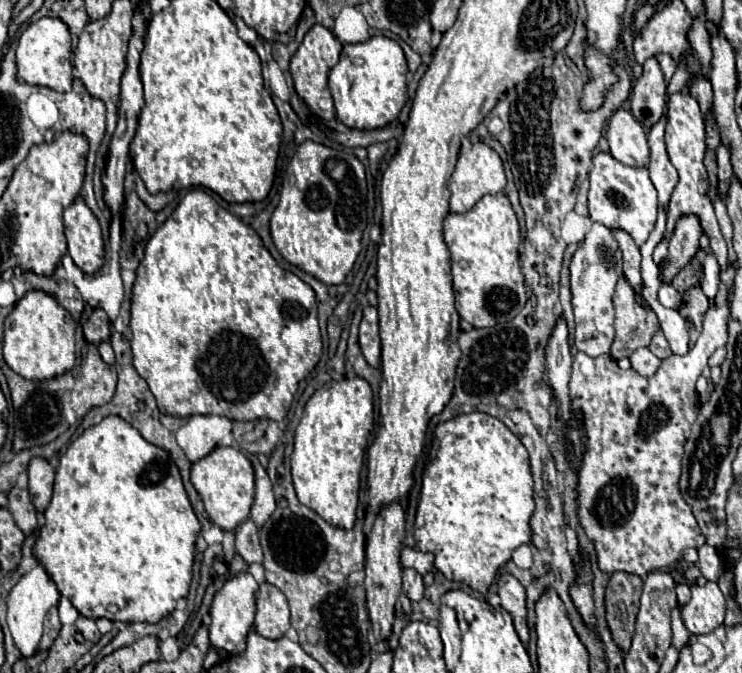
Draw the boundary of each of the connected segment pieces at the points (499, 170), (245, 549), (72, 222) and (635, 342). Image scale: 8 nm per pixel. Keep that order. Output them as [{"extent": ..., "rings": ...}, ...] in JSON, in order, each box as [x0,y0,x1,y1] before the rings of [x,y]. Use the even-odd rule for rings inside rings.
[{"extent":[449,142,507,212],"rings":[[[475,142],[467,152],[459,154],[459,160],[455,164],[453,176],[451,176],[451,184],[449,184],[449,192],[451,192],[451,212],[469,212],[479,198],[483,198],[485,194],[499,194],[505,190],[507,178],[505,178],[505,170],[503,170],[503,162],[499,158],[499,154],[489,148],[483,142]]]},{"extent":[235,520,263,564],"rings":[[[247,520],[245,524],[241,524],[237,528],[235,548],[237,548],[239,556],[247,564],[253,564],[253,562],[263,564],[263,552],[261,552],[261,544],[259,544],[259,534],[257,534],[257,528],[255,528],[253,520]]]},{"extent":[63,198,105,274],"rings":[[[77,198],[63,214],[67,250],[73,262],[85,272],[95,274],[105,264],[105,248],[95,214]]]},{"extent":[611,278,659,360],"rings":[[[619,278],[615,286],[615,340],[611,346],[611,356],[615,360],[631,356],[637,348],[649,346],[651,332],[659,328],[659,320],[653,310],[639,308],[635,304],[635,294],[625,278]]]}]

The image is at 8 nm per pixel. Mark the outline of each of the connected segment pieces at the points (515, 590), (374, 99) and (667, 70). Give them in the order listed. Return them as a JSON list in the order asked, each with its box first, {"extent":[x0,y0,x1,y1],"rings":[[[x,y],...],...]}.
[{"extent":[499,574,529,646],"rings":[[[505,574],[499,578],[499,596],[501,596],[501,606],[513,616],[513,624],[515,624],[515,630],[517,630],[521,642],[527,646],[529,628],[527,628],[525,588],[521,586],[521,582],[515,576]]]},{"extent":[329,34,407,130],"rings":[[[379,34],[365,42],[345,44],[337,66],[329,72],[329,90],[335,100],[337,120],[349,128],[375,130],[397,120],[407,104],[407,60],[401,46]]]},{"extent":[657,54,675,80],"rings":[[[657,54],[657,60],[659,60],[659,66],[663,68],[665,80],[669,80],[671,72],[675,72],[675,60],[669,54]]]}]

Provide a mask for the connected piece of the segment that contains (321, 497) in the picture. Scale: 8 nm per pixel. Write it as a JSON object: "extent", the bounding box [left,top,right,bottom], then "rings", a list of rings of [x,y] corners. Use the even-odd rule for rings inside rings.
{"extent":[291,376,373,528],"rings":[[[347,376],[339,382],[323,384],[305,404],[303,418],[295,430],[295,450],[291,456],[291,474],[301,504],[315,510],[323,520],[339,528],[353,528],[359,502],[359,476],[367,450],[367,438],[373,428],[373,390],[361,376]]]}

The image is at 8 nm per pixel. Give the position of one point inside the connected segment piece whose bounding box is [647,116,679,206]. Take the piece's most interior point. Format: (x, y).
(661, 170)

